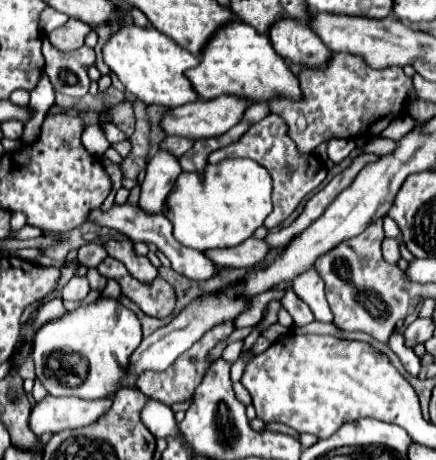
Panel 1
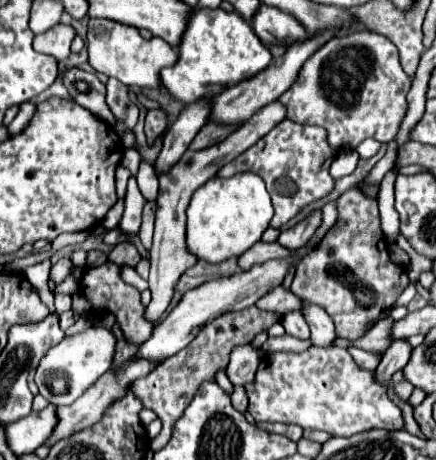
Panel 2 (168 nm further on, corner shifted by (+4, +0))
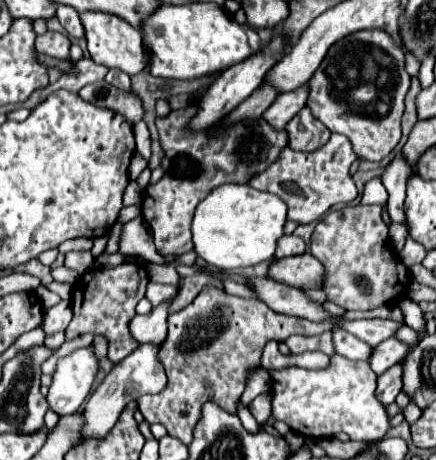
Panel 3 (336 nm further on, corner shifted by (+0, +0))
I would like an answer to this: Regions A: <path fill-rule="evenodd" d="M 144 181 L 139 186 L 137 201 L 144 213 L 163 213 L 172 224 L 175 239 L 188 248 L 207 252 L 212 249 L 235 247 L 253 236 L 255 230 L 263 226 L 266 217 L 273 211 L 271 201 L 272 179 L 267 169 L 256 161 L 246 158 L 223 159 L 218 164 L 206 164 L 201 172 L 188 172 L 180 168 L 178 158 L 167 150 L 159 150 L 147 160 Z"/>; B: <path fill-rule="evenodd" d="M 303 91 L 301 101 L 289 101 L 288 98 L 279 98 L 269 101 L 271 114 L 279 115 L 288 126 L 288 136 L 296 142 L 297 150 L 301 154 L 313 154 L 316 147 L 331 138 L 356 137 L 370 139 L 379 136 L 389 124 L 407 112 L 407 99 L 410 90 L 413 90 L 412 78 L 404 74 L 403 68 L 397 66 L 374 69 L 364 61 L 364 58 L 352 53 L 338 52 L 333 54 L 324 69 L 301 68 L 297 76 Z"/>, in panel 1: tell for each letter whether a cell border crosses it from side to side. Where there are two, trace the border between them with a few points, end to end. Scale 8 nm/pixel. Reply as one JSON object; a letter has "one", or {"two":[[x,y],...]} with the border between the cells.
{"A":{"two":[[183,170],[176,177],[164,199],[163,212]]},"B":"one"}

